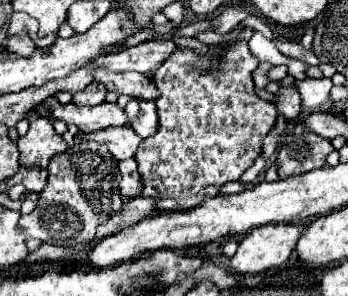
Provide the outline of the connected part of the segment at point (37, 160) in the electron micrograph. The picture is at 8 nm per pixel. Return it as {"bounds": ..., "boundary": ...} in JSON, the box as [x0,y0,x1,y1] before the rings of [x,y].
{"bounds":[18,118,68,168],"boundary":[[[36,118],[24,136],[18,138],[20,164],[22,166],[42,166],[46,168],[54,154],[66,152],[68,146],[62,136],[54,130],[52,122],[46,118]]]}

